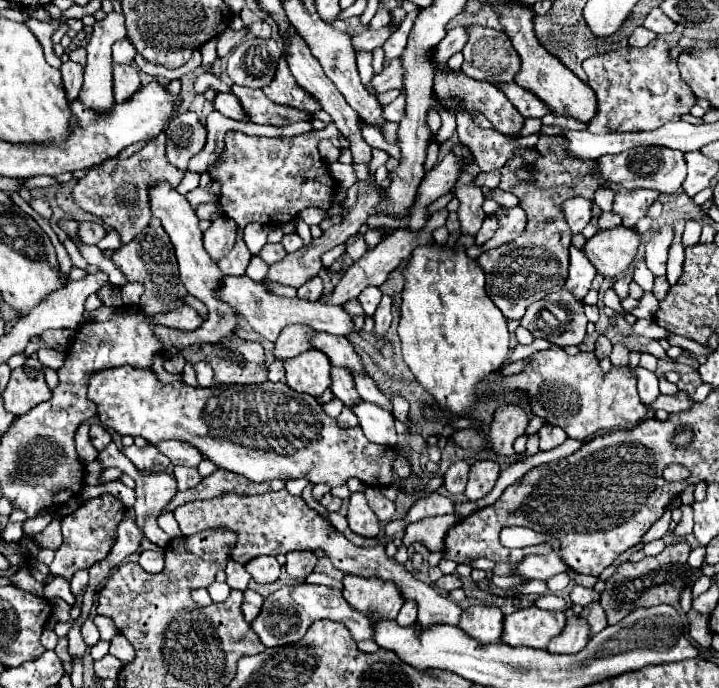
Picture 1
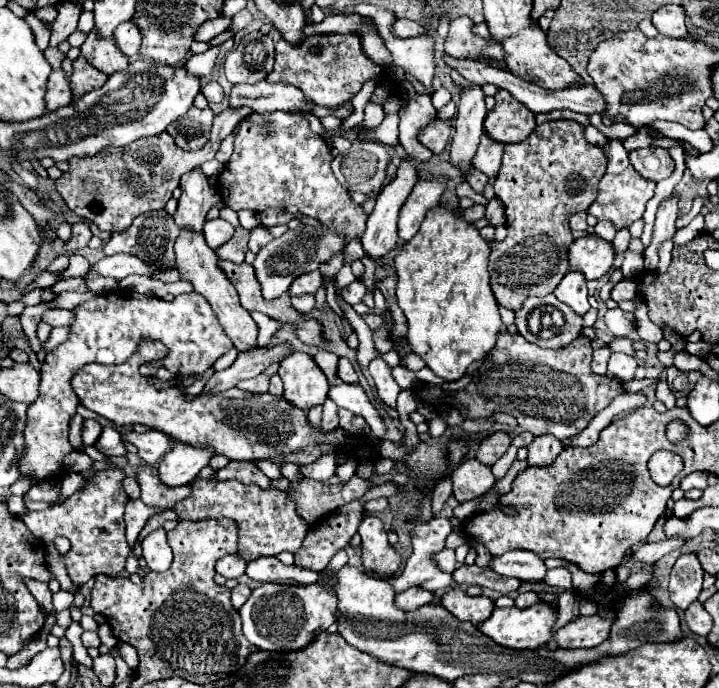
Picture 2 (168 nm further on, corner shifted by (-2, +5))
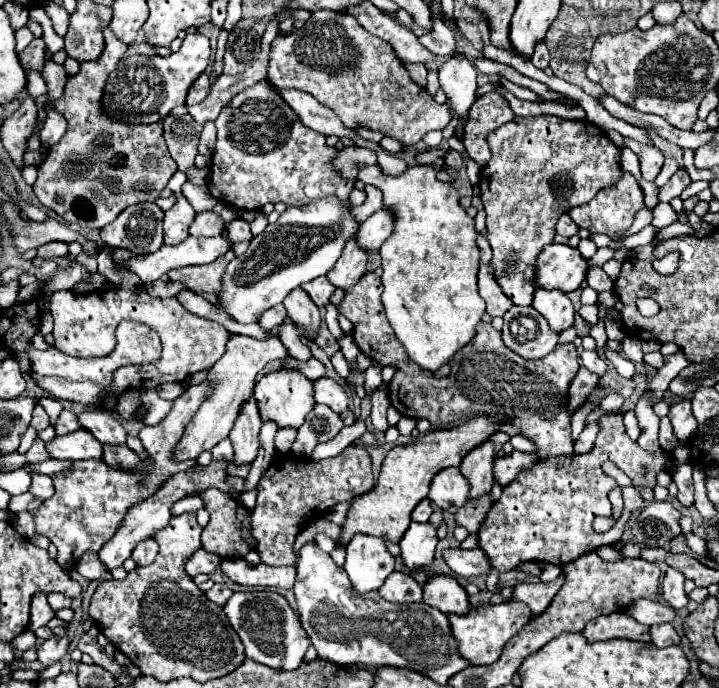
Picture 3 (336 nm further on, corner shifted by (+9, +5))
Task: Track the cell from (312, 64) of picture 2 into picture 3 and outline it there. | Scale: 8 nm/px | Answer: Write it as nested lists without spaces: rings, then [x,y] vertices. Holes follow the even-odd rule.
[[[329,9],[315,11],[307,21],[297,23],[289,35],[277,37],[271,43],[267,75],[269,83],[275,87],[301,89],[313,95],[321,105],[335,111],[345,127],[351,129],[357,125],[365,125],[373,131],[383,133],[385,137],[401,141],[405,147],[419,143],[423,135],[429,131],[445,129],[453,117],[447,105],[439,105],[433,97],[427,95],[423,87],[419,87],[409,79],[409,73],[405,71],[403,63],[397,59],[389,43],[363,29],[353,15],[343,15],[339,11],[329,11]]]

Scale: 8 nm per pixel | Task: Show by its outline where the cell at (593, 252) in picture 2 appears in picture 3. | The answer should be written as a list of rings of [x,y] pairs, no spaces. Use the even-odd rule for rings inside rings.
[[[551,243],[537,257],[537,287],[561,289],[565,293],[581,287],[589,269],[589,259],[585,259],[577,247]]]

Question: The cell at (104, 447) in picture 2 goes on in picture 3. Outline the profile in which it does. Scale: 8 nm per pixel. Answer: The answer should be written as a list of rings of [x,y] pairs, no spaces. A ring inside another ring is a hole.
[[[81,429],[73,435],[55,437],[53,443],[47,443],[47,451],[53,459],[101,459],[103,443]]]

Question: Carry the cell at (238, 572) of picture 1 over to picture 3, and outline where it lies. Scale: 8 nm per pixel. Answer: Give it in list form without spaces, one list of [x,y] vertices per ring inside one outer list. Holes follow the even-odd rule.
[[[197,551],[191,559],[189,559],[189,563],[185,565],[185,571],[191,575],[191,577],[195,577],[195,575],[199,575],[199,573],[207,573],[207,575],[211,575],[217,567],[221,565],[221,557],[217,557],[217,555],[213,555],[213,553],[207,553],[207,551]]]

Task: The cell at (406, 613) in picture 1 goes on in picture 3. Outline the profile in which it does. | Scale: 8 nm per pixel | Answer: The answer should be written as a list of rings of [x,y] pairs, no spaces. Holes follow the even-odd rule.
[[[393,571],[379,589],[379,595],[391,603],[415,603],[423,599],[423,589],[409,573]]]

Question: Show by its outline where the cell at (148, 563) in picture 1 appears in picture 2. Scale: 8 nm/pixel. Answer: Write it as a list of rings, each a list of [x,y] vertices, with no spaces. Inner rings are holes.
[[[158,529],[142,541],[142,555],[150,571],[166,571],[172,565],[172,549],[166,543],[166,531]]]

